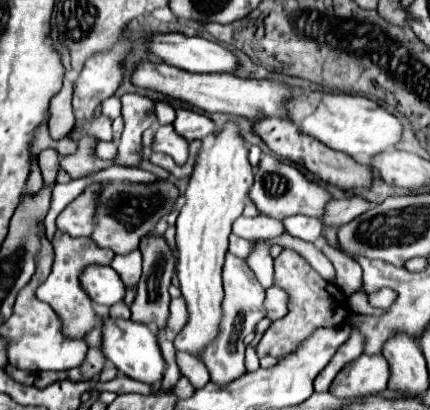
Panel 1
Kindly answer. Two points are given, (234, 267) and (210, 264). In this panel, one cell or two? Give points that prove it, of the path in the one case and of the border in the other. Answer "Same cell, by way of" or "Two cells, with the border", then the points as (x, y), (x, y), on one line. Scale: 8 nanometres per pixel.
Two cells, with the border (209, 344), (219, 335), (222, 325), (222, 303), (224, 300), (222, 269), (228, 251)

